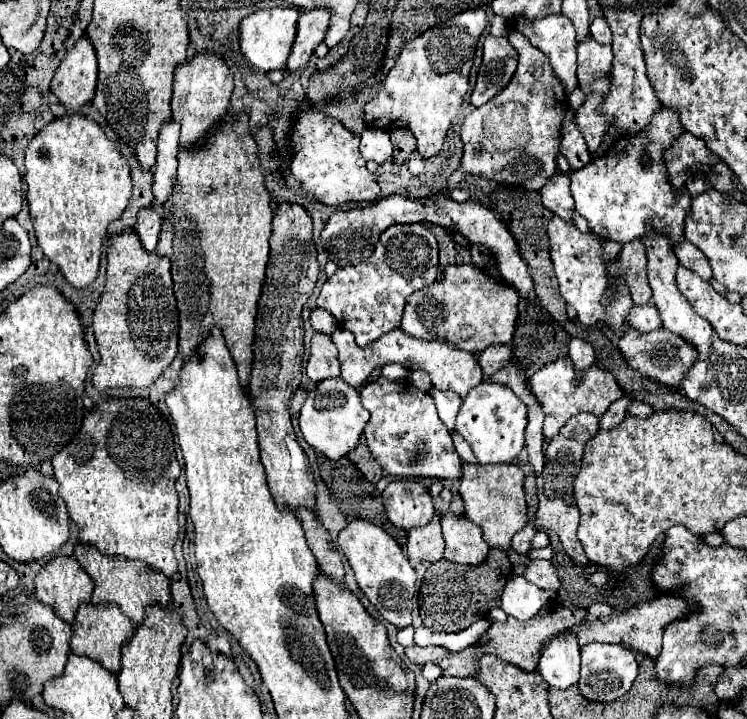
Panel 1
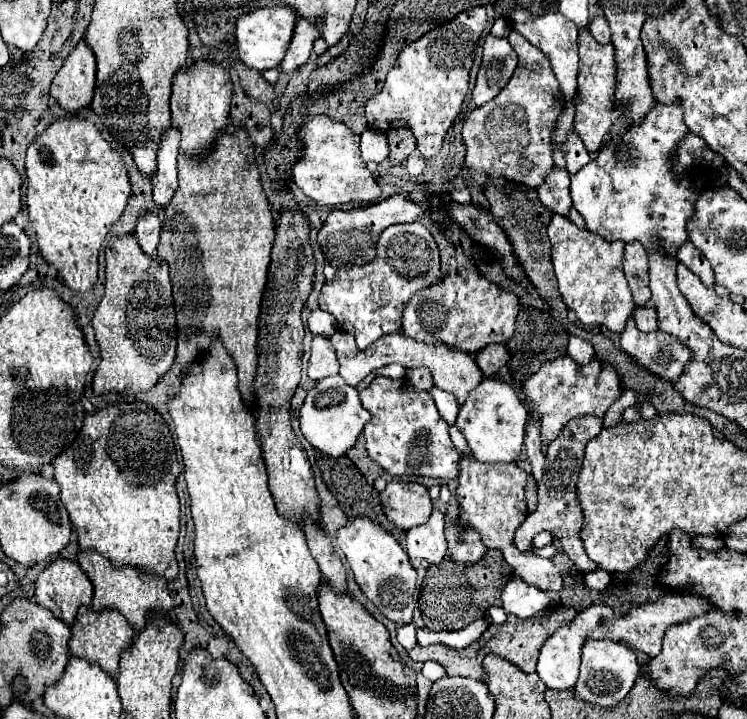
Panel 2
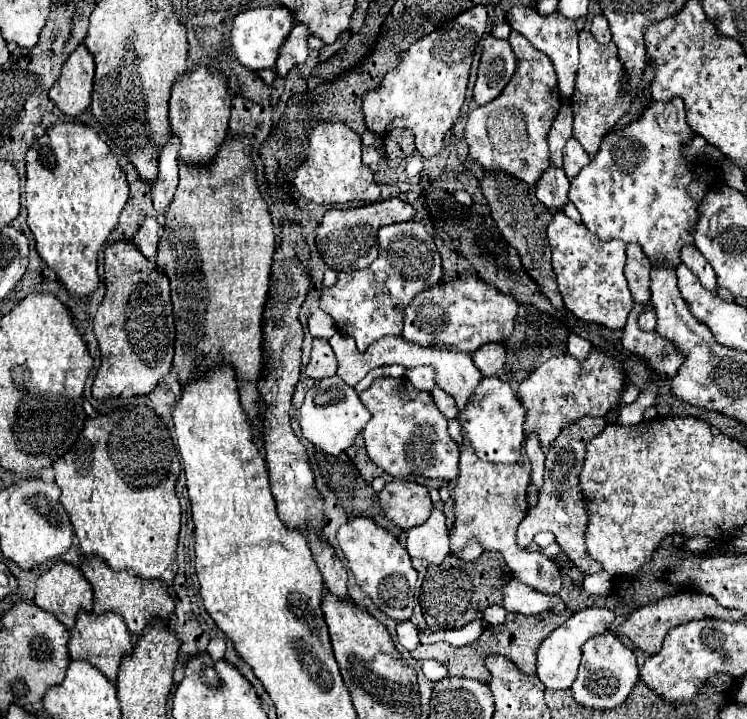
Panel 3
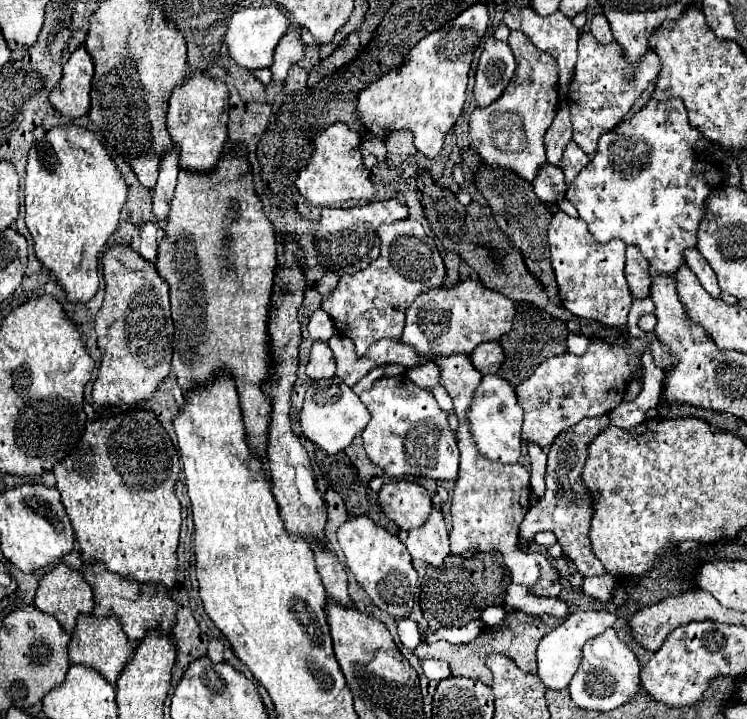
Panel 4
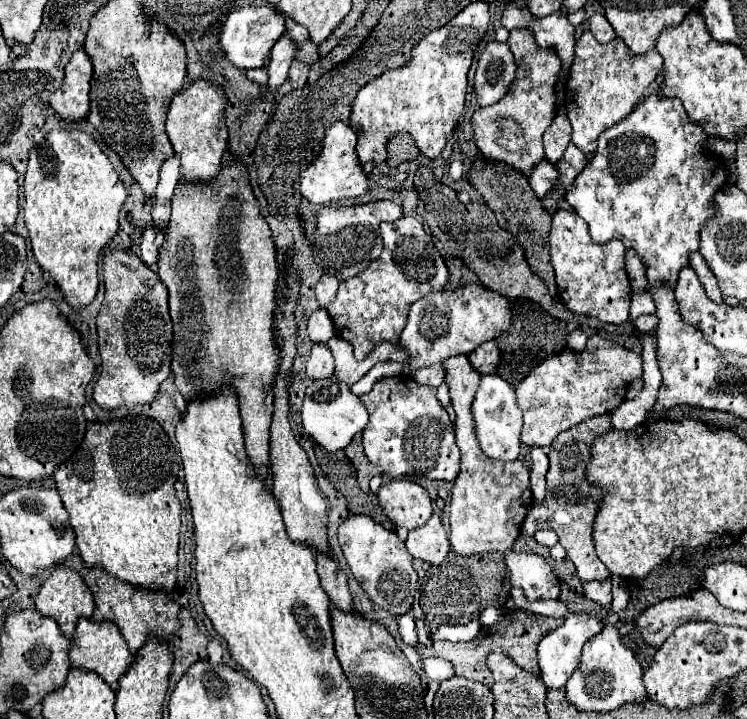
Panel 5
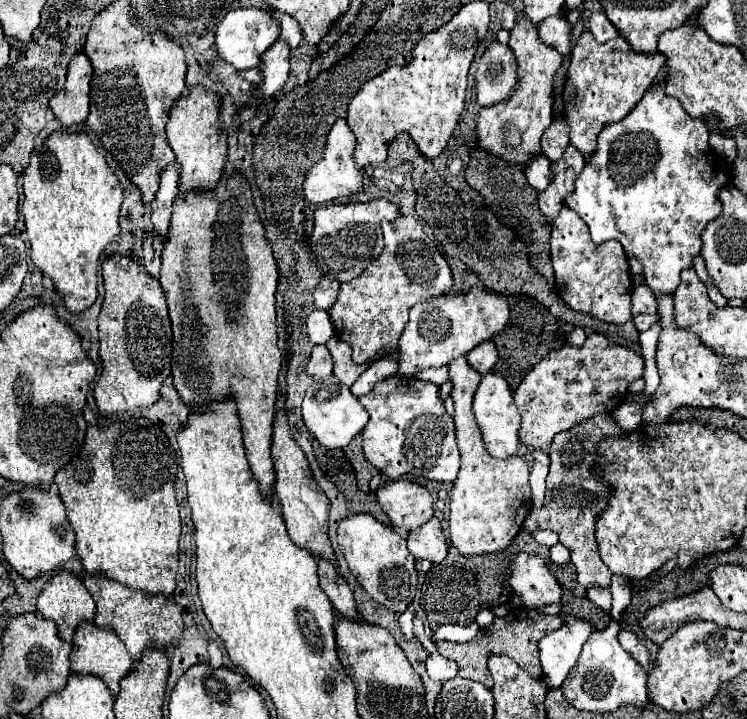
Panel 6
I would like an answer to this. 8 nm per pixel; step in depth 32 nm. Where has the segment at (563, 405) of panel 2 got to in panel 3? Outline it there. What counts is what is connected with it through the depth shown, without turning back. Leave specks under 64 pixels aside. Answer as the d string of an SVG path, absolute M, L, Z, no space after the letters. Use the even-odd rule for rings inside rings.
M592 348L590 356L582 362L570 354L550 358L518 388L520 400L526 408L524 432L530 434L534 430L540 436L540 444L546 448L568 424L584 416L606 416L606 412L620 402L624 378L626 374L622 372L620 362L598 348Z

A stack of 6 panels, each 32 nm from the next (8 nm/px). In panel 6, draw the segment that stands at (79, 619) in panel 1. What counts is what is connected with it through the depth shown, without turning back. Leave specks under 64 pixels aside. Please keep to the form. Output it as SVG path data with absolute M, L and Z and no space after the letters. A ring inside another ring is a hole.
M80 622L76 632L74 632L74 640L72 640L72 652L70 652L70 670L72 672L80 672L80 674L92 674L98 676L100 680L104 680L110 688L110 692L116 696L118 694L118 682L130 672L134 660L128 654L124 642L120 642L120 638L116 636L114 630L110 628L100 628L94 622Z

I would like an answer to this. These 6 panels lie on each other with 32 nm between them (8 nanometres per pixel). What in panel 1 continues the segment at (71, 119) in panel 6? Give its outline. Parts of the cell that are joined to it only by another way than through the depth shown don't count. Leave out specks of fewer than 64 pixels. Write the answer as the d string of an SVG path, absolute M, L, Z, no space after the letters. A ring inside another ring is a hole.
M82 36L74 48L66 52L54 72L50 90L68 110L78 110L94 98L98 80L98 60L92 42Z

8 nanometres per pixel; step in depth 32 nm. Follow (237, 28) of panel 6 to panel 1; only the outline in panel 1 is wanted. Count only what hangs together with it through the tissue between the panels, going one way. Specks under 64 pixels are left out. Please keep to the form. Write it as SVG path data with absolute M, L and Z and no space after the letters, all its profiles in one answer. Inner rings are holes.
M270 8L254 12L240 24L240 50L244 58L258 70L282 70L288 62L288 52L296 38L296 20L300 16L298 8Z

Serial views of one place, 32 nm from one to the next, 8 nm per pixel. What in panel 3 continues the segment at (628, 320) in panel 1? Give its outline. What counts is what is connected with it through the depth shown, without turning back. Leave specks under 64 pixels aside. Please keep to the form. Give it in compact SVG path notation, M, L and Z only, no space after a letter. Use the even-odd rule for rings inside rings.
M644 310L638 314L638 326L644 332L652 332L656 328L656 312L654 310Z

